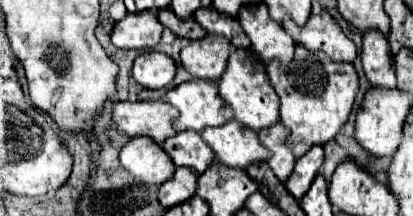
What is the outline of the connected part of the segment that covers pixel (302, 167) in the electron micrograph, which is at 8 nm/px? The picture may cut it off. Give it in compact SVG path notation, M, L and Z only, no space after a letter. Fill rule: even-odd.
M322 146L310 148L302 158L296 160L296 166L294 166L290 178L284 182L284 186L288 188L288 192L294 194L294 198L300 200L302 194L310 188L312 180L320 172L322 162L324 162L324 150L322 150Z

